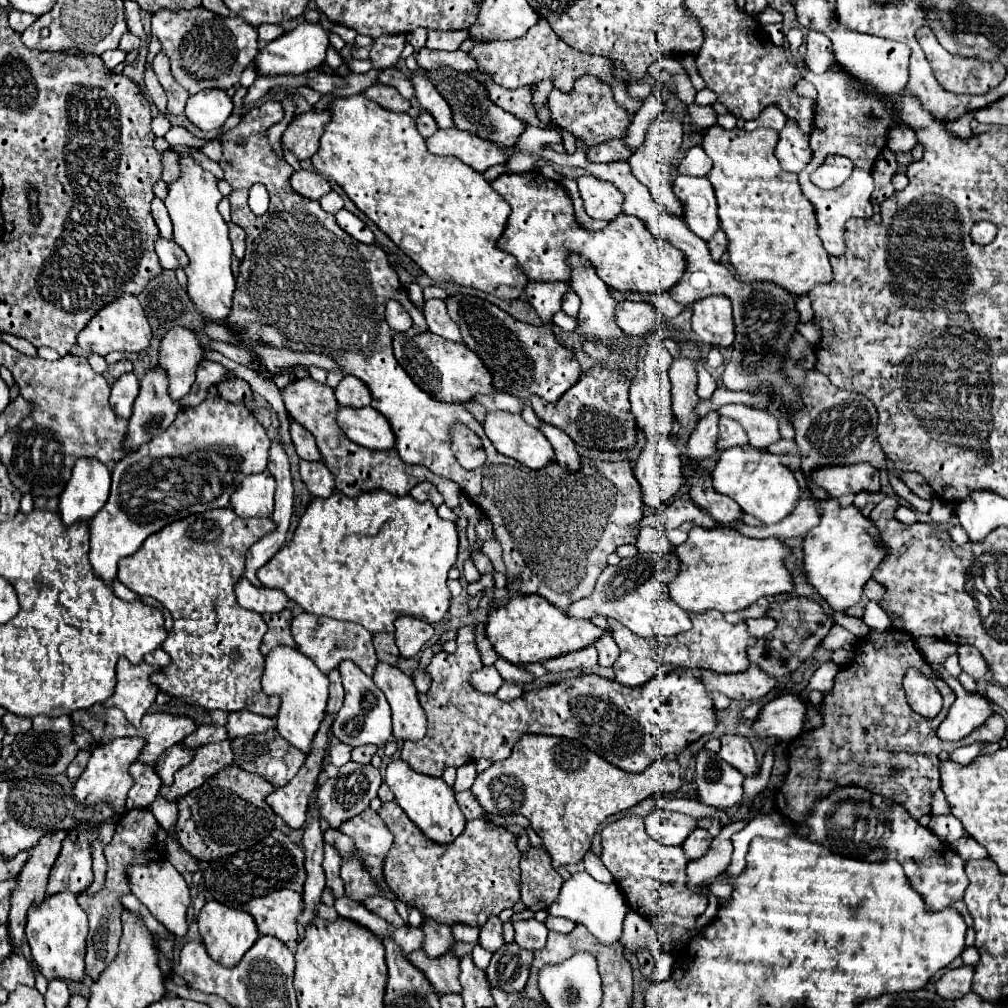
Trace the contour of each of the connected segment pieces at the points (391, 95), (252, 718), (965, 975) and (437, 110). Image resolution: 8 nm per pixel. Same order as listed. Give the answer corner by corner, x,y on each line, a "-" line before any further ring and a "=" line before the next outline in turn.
370,85
366,91
362,91
364,97
368,97
370,101
378,103
380,107
388,109
388,111
396,111
396,113
402,113
402,111
408,111
410,109
410,103
408,99
404,99
394,87
390,85
=
236,711
230,713
228,717
228,735
232,737
242,737
242,735
250,735
250,733
264,733
268,729
272,729
276,725
276,719
270,717
262,717
250,711
=
958,967
946,971
946,975
936,983
936,993
942,999
958,999
964,997
972,989
972,967
=
424,75
412,77
410,83
414,87
414,97
418,99
420,107
434,117
436,125
440,129
452,127
452,111
448,109
448,103
436,93
436,89
432,87
432,83

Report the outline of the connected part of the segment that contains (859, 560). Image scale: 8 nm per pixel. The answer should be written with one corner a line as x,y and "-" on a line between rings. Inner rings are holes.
826,499
826,501
820,501
820,507
824,511
820,517
820,525
810,529
808,535
804,537
804,575
806,575
806,581
830,605
830,609
846,611
848,607
852,607
860,601
862,587
872,577
872,571
876,569
876,565
880,565
880,561
884,559
886,549
882,545
878,545
880,541
878,541
876,527
872,525
872,521
866,519
854,505
840,507
836,499

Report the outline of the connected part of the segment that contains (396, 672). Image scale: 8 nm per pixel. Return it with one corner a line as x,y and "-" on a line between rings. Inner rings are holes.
378,663
372,681
386,695
392,709
392,737
396,741
412,741
412,733
426,729
426,717
418,703
418,693
408,675
398,667

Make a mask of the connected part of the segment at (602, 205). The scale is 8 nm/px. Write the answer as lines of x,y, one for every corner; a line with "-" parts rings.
582,175
576,179
580,197
584,201
584,211
592,219
612,221
622,213
622,197
614,185
606,185
604,181
596,181
594,177

